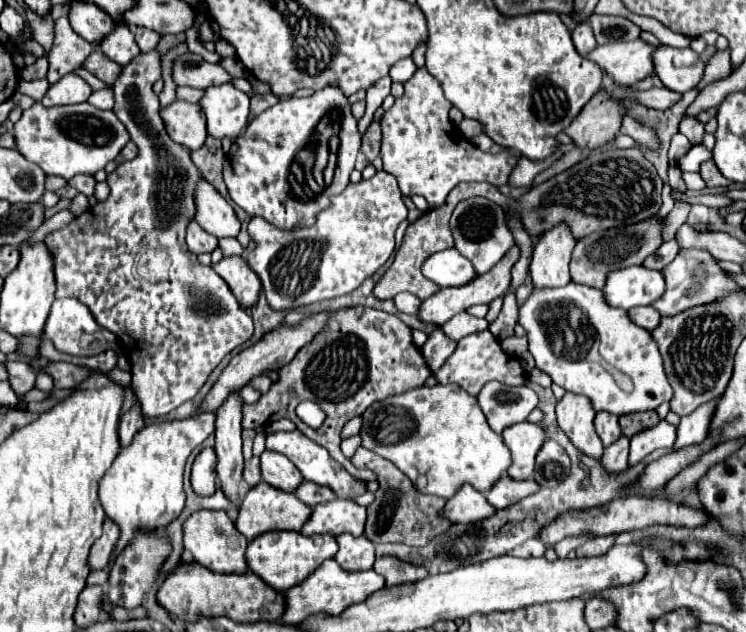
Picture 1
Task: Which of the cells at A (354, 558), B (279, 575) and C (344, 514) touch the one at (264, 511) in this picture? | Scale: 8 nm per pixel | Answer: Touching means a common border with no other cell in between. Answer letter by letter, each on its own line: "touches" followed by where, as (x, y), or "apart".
A: apart
B: touches (271, 530)
C: touches (307, 519)

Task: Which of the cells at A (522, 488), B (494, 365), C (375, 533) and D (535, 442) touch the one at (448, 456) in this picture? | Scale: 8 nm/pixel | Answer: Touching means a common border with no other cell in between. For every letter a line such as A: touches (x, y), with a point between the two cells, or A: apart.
A: touches (494, 483)
B: touches (459, 387)
C: touches (389, 461)
D: touches (508, 450)

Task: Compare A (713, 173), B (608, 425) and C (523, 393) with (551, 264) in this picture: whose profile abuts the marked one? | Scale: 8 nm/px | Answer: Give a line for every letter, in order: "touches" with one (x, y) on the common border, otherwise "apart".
A: apart
B: apart
C: apart

